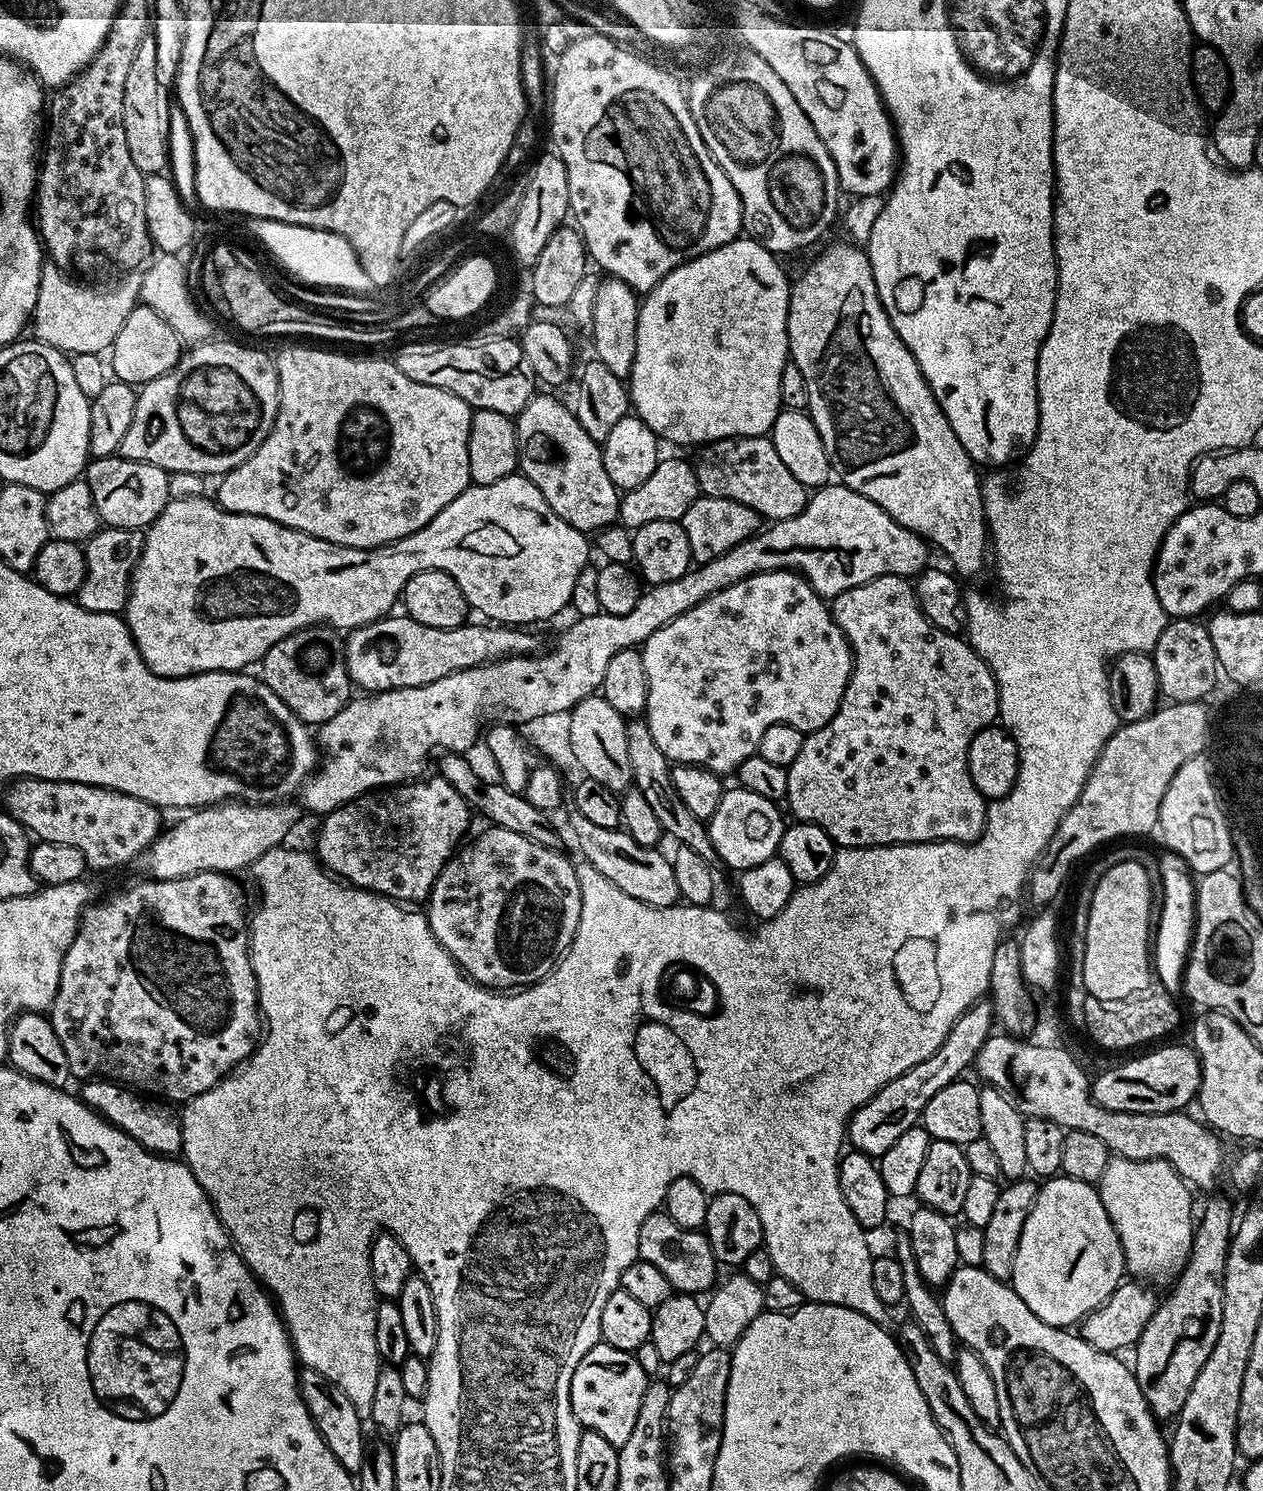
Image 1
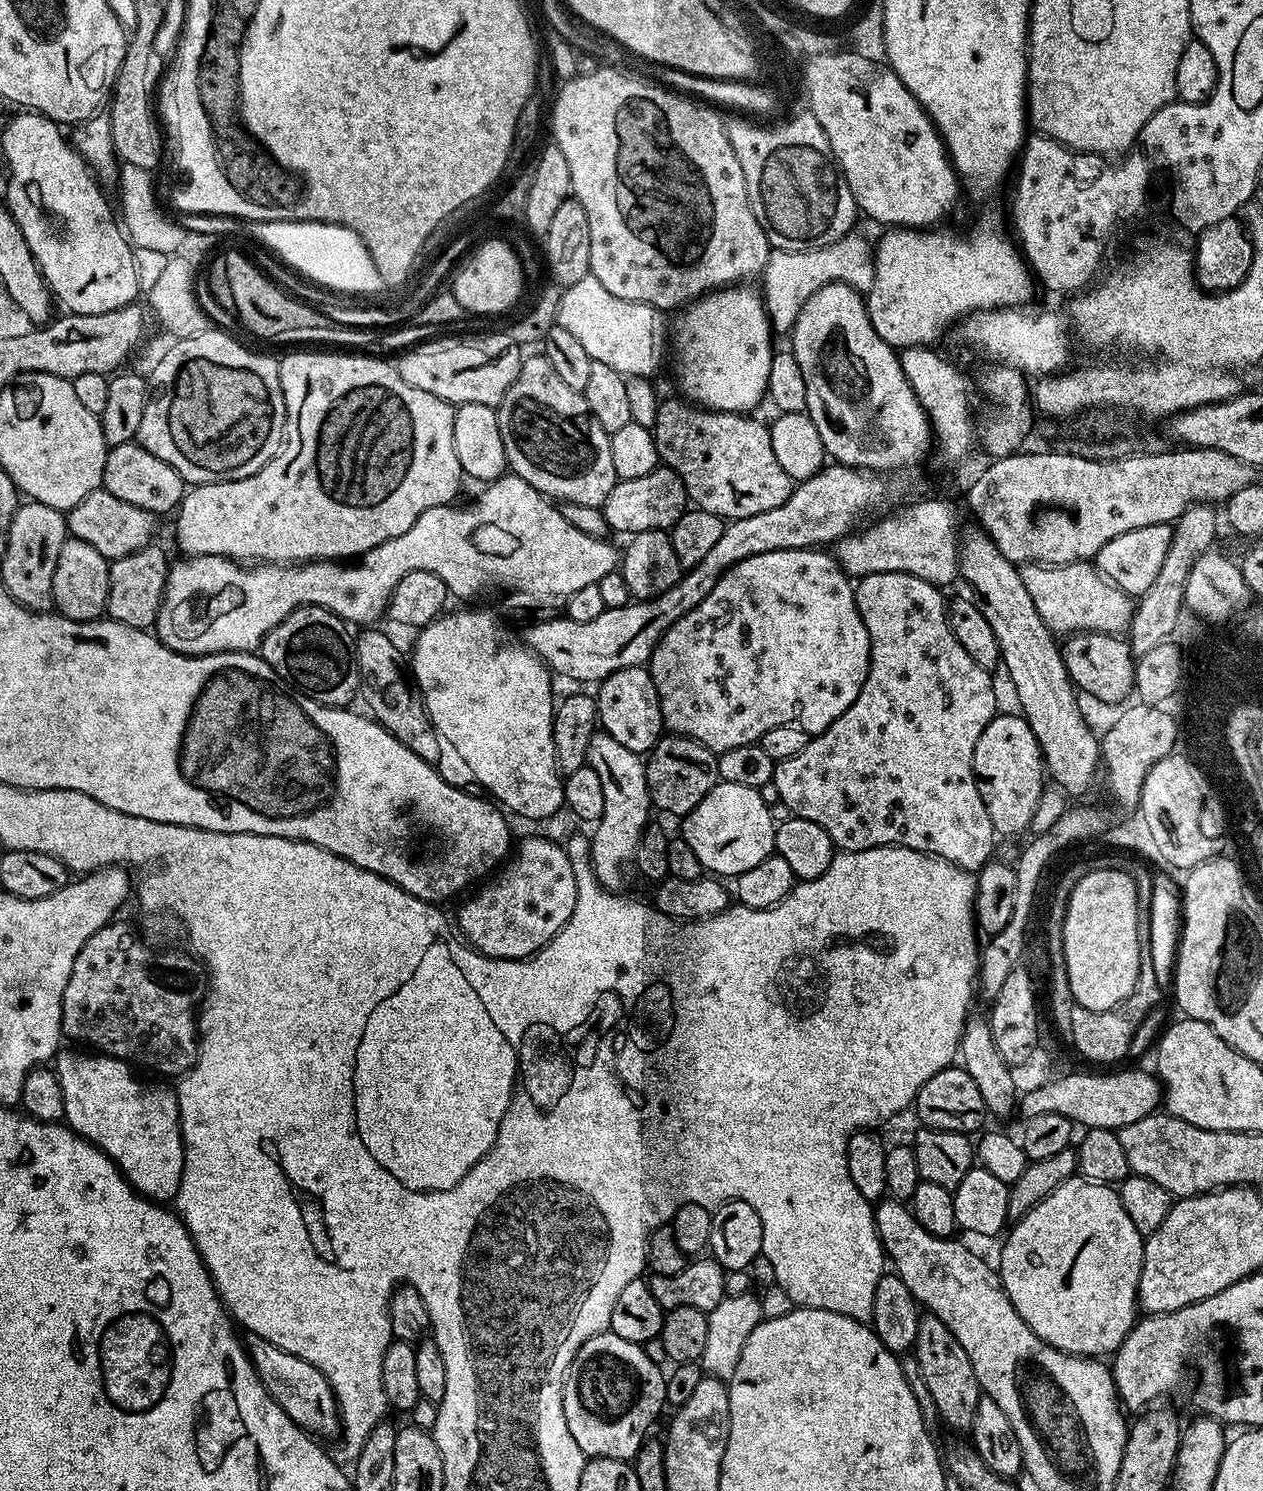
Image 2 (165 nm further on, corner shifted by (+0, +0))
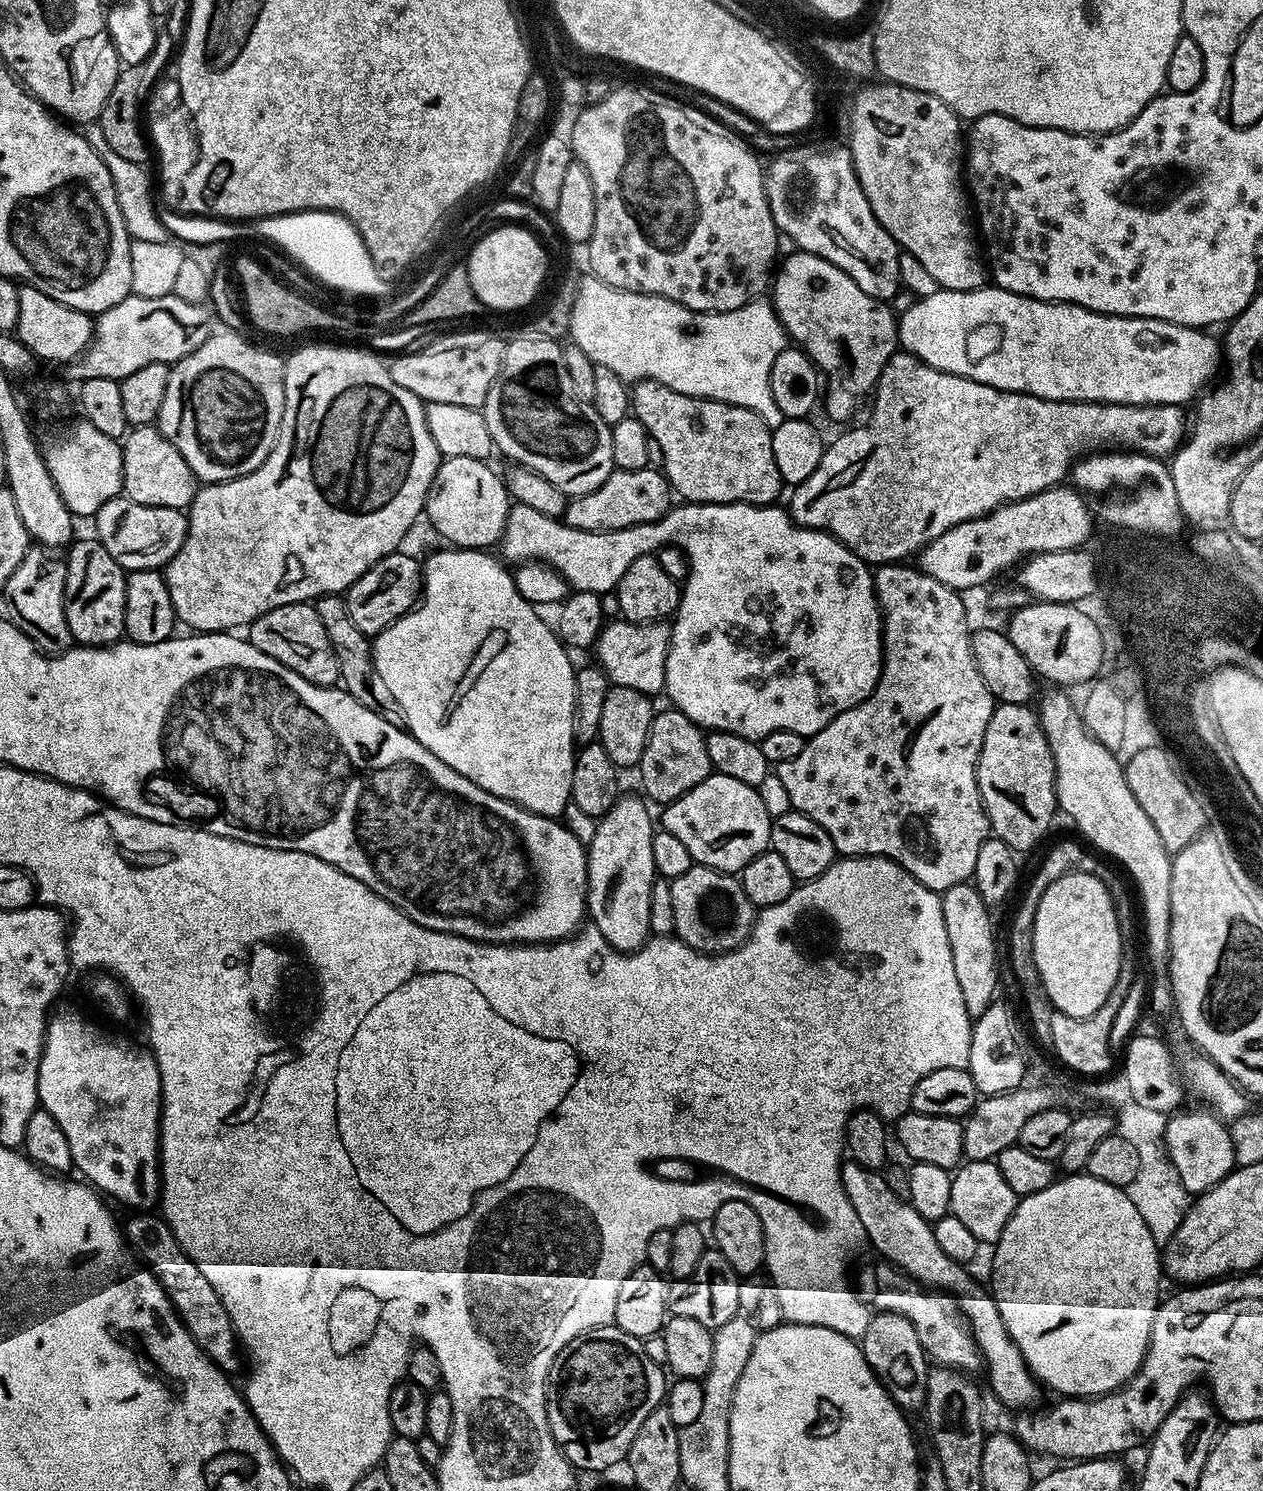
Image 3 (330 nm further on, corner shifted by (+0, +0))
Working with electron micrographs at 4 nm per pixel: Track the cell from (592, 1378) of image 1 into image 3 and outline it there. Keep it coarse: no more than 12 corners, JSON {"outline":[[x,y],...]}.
{"outline":[[609,1326],[562,1346],[548,1425],[569,1464],[623,1461],[665,1369]]}

